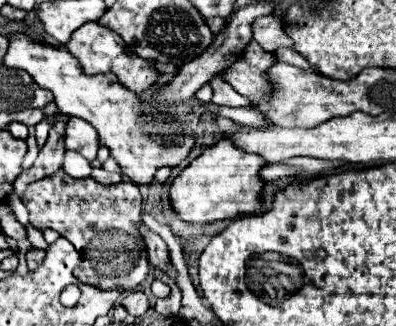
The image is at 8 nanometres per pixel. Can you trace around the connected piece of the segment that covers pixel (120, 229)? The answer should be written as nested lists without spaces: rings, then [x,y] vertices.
[[[64,171],[40,179],[28,185],[22,195],[22,203],[30,211],[30,225],[44,231],[54,229],[66,237],[82,261],[104,261],[104,269],[132,269],[132,289],[140,285],[150,271],[146,257],[144,237],[138,231],[140,225],[140,205],[142,197],[138,185],[132,181],[122,181],[114,185],[104,185],[88,179],[72,179]]]

